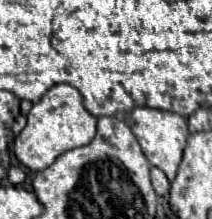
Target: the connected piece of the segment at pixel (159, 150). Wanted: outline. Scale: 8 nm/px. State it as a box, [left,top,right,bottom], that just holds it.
[128,106,188,180]

